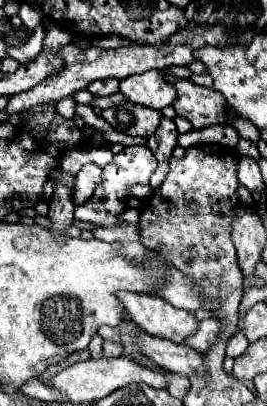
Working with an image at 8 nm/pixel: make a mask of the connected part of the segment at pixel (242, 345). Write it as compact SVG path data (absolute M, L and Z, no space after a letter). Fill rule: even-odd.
M236 331L236 333L232 335L232 339L228 341L226 355L228 355L228 357L240 357L240 355L246 351L246 347L248 347L246 335L244 335L242 331Z

